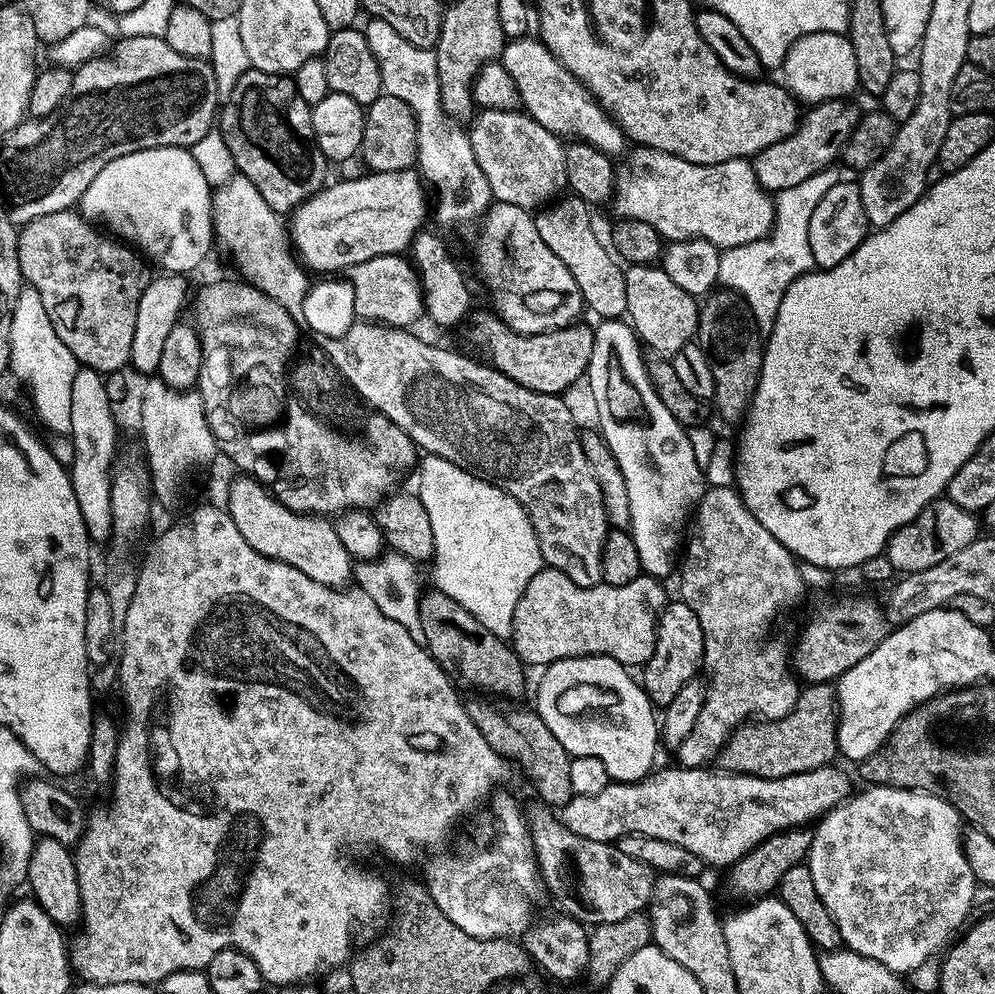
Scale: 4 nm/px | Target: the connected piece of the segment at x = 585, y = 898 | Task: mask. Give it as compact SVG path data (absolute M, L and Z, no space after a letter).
M539 806L540 808L527 809L526 819L528 822L528 832L532 835L532 849L536 855L536 864L540 868L540 879L543 887L552 894L553 898L560 903L559 911L571 916L575 920L579 920L585 926L595 926L605 924L606 922L619 922L622 918L630 918L630 914L635 912L644 912L652 900L652 891L656 885L656 876L650 866L646 866L642 862L638 862L635 858L629 858L626 854L622 854L622 850L616 848L615 843L607 844L606 842L594 842L590 838L581 838L578 834L574 834L574 830L566 830L566 826L562 826L562 822L558 819L557 813L551 807Z

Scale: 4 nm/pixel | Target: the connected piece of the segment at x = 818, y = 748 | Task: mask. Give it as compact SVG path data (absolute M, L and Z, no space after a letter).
M809 684L803 689L790 714L784 720L766 720L763 722L745 722L728 737L724 747L720 749L718 764L725 772L741 772L758 778L782 778L790 774L802 774L806 770L822 768L837 759L836 722L836 690L832 684Z

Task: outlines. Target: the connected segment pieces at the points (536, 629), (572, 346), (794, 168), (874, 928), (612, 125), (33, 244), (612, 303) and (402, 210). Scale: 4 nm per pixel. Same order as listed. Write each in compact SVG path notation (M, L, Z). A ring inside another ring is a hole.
M543 567L522 590L522 598L518 598L518 606L514 610L512 635L510 643L518 658L525 665L540 664L547 666L562 658L578 658L579 656L609 656L625 666L643 666L654 654L656 645L656 627L660 621L660 613L670 596L664 593L664 584L659 579L641 574L634 582L626 582L626 586L610 586L603 582L583 588L557 568Z
M496 314L473 319L472 340L485 352L487 363L506 374L514 382L535 392L559 396L567 393L571 384L585 379L594 349L594 332L584 322L574 322L565 328L533 336L513 332Z
M845 98L811 105L790 135L759 152L751 165L760 187L769 194L775 194L790 186L798 186L798 182L810 178L810 174L818 174L818 170L833 167L841 159L862 117L861 110L856 109L852 102Z
M868 786L863 790L865 792L858 793L857 791L849 795L848 799L843 800L836 808L831 808L826 815L820 817L812 834L812 845L808 851L806 863L810 870L810 878L814 878L814 886L818 889L818 898L822 898L822 906L826 906L830 918L838 926L838 934L843 947L854 950L858 954L866 954L866 958L874 958L874 962L882 962L882 966L886 966L892 972L909 974L916 967L922 966L927 959L935 957L965 927L964 919L967 918L968 911L971 910L972 903L976 900L978 885L974 878L974 870L970 870L970 862L964 853L965 833L960 832L962 817L952 801L945 800L943 796L937 796L934 792L917 792L914 788L882 788L879 786Z
M509 39L504 45L502 63L518 90L523 111L532 116L534 122L541 123L559 138L572 136L568 138L575 138L579 143L589 144L609 154L623 150L626 145L624 131L539 39Z
M76 210L42 214L42 218L34 218L29 224L23 225L16 238L16 257L23 283L27 287L38 290L38 298L42 298L42 306L46 306L46 314L50 314L50 326L54 326L54 334L58 334L58 338L62 338L62 342L66 342L66 350L70 350L70 354L74 354L77 365L93 368L95 372L101 374L121 371L132 359L130 342L134 342L134 321L138 319L138 302L142 299L142 290L146 290L148 285L150 271L148 272L149 265L143 259L140 261L131 250L133 251L127 243L105 234L95 223L85 220Z
M580 197L563 198L549 203L535 213L538 234L541 235L542 242L570 270L583 296L585 307L590 312L592 310L599 319L621 319L628 310L624 268L596 234L590 206Z
M415 167L393 172L368 172L363 175L357 180L329 183L319 192L315 192L309 200L300 203L295 212L291 213L291 246L305 269L313 273L316 271L324 272L320 274L340 274L360 262L369 262L379 255L403 253L411 245L416 233L425 227L424 219L427 216L429 219L430 216L430 196Z

